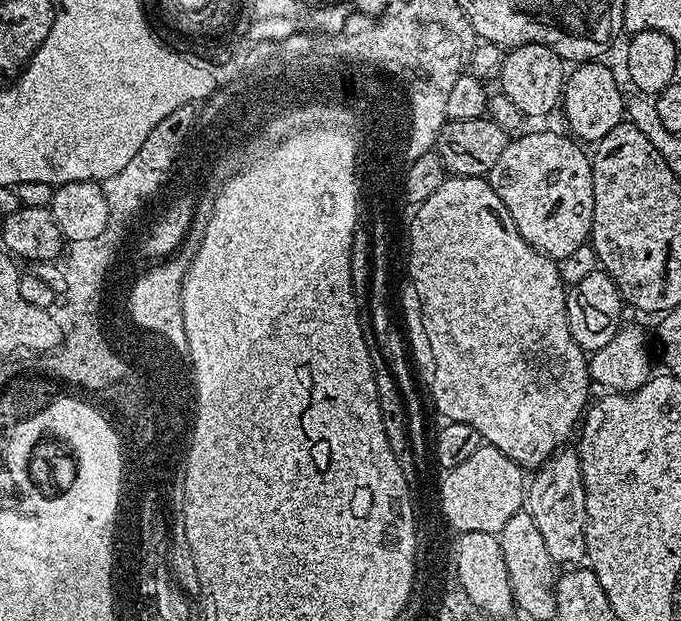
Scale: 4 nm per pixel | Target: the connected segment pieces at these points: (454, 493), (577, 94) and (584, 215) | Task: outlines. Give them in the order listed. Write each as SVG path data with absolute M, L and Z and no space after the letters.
M481 443L474 454L461 465L447 469L440 484L440 512L448 524L461 532L500 533L503 526L526 504L526 472L502 450Z
M580 62L567 73L562 93L562 112L568 119L567 131L577 141L595 142L606 138L614 126L618 126L626 116L626 96L620 93L616 76L604 62Z
M528 132L525 136L517 135L509 139L506 150L502 150L498 162L494 162L486 177L494 194L502 198L502 206L510 210L510 218L514 218L514 226L518 226L518 234L522 234L530 246L557 262L566 258L566 254L571 254L576 247L589 243L594 214L594 186L589 153L584 153L580 149L583 147L571 135L563 135L559 136L556 132Z

